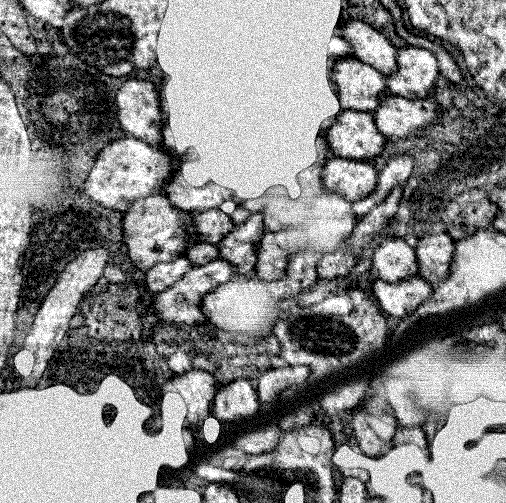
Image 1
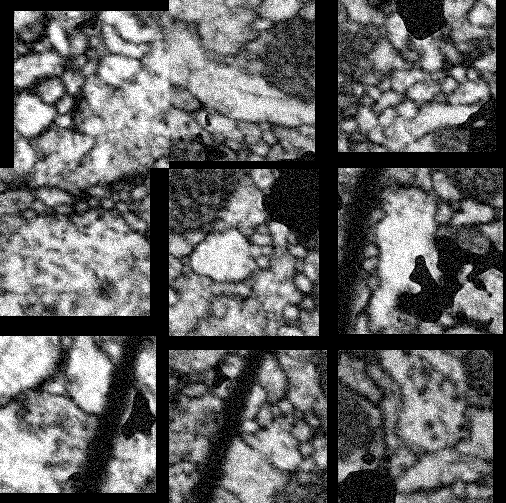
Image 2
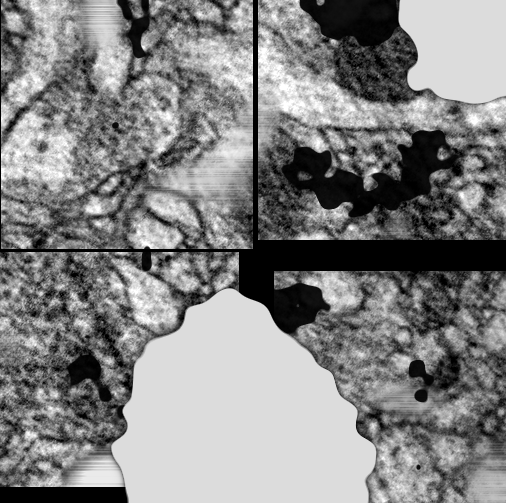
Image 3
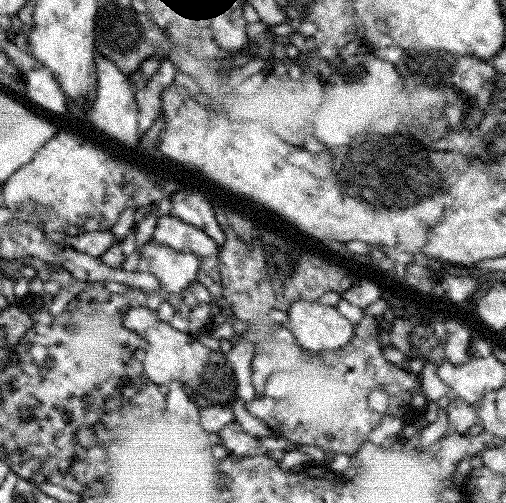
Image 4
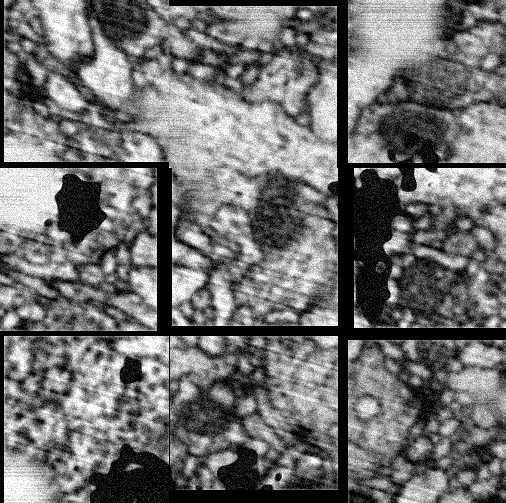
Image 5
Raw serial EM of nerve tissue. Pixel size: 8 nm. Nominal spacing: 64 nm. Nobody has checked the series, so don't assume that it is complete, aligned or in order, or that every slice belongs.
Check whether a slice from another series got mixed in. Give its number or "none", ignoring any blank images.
1

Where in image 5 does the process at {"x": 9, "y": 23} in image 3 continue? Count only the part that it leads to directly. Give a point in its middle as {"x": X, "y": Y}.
{"x": 59, "y": 90}

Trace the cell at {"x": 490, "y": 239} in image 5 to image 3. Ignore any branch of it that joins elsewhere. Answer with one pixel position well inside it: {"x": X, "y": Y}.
{"x": 466, "y": 163}

